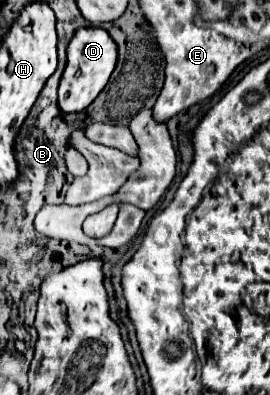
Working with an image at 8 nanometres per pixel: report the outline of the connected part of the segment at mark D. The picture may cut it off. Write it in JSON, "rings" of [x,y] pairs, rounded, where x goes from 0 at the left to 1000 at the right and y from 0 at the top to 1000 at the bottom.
{"rings":[[[296,71],[252,106],[252,157],[215,213],[215,273],[244,289],[304,284],[393,218],[422,167],[430,167],[430,111],[407,86],[378,71]]]}

